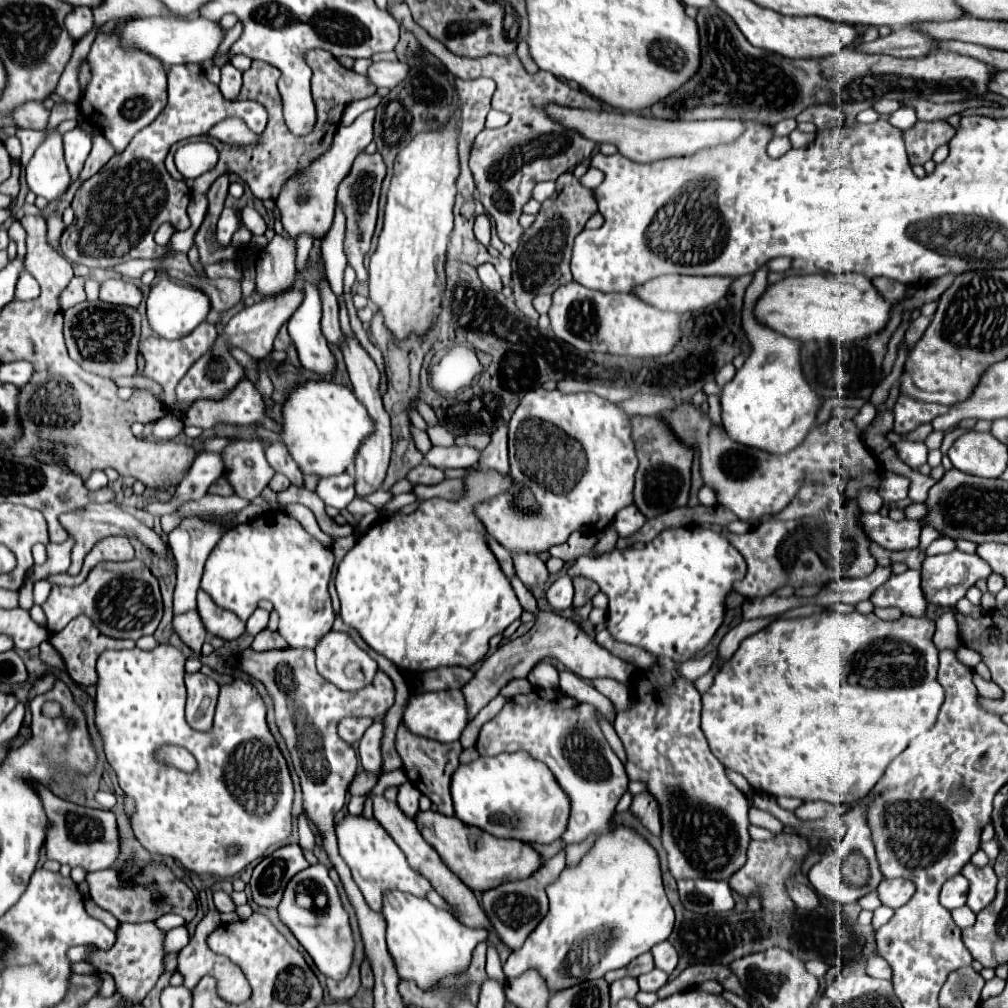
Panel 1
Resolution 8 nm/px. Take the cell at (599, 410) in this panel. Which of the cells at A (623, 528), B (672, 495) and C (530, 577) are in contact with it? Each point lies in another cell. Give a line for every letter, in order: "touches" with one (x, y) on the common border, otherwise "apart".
A: touches (619, 511)
B: touches (637, 458)
C: touches (528, 552)

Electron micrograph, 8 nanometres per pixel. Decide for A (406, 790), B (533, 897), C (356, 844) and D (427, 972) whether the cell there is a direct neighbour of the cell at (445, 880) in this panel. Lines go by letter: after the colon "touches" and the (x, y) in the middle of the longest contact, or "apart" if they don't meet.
A: touches (402, 810)
B: touches (486, 916)
C: touches (403, 852)
D: touches (468, 926)

